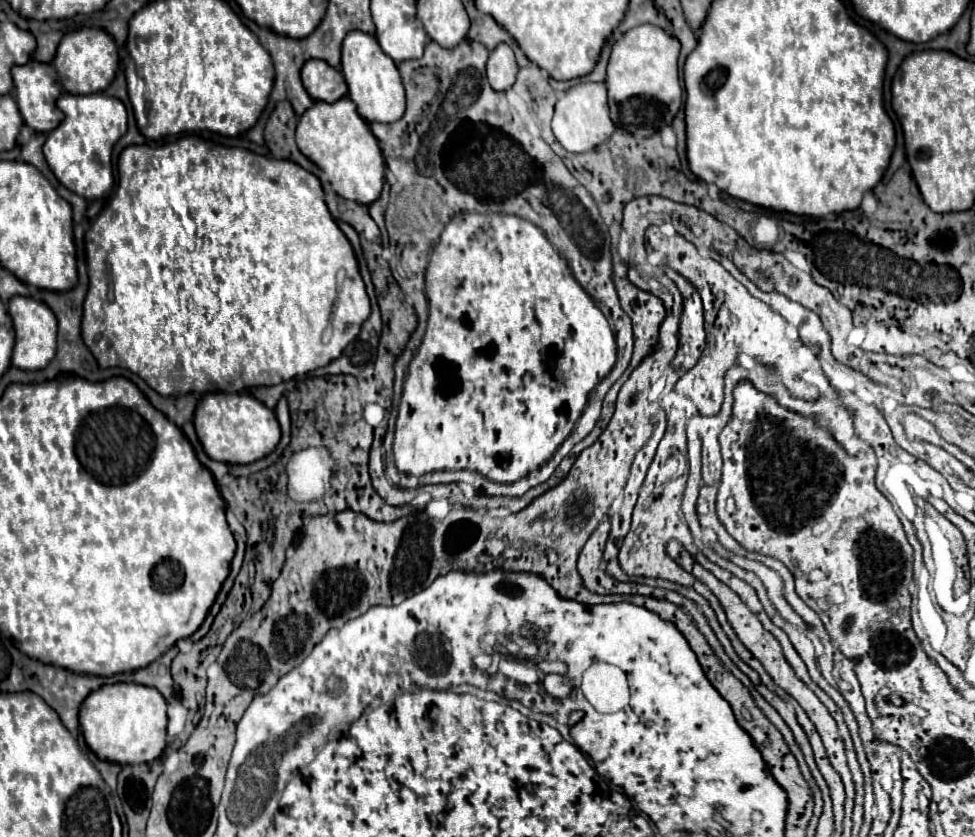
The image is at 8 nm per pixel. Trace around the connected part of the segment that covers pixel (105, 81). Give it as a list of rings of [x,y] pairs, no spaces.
[[[81,28],[63,36],[53,66],[59,72],[59,80],[69,94],[93,94],[103,92],[113,80],[119,66],[119,54],[113,38],[105,30]]]

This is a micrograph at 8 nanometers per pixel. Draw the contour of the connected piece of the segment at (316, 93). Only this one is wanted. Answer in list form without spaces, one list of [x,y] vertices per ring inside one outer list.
[[[309,60],[301,68],[301,80],[313,100],[335,102],[347,94],[343,74],[325,60]]]

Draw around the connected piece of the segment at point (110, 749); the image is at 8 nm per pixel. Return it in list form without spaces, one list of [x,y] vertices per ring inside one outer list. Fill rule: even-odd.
[[[117,682],[117,684],[103,684],[99,690],[93,690],[85,698],[85,702],[81,704],[79,720],[81,720],[81,730],[83,730],[83,736],[89,744],[89,748],[99,758],[111,760],[111,762],[117,762],[117,764],[153,762],[165,750],[165,726],[167,726],[165,708],[167,708],[167,702],[157,688],[143,686],[143,684]]]

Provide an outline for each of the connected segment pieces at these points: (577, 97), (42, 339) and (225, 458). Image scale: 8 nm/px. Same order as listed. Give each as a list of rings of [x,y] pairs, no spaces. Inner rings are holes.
[[[579,82],[571,86],[555,104],[553,134],[567,152],[587,152],[603,144],[615,130],[609,118],[607,88],[603,82]]]
[[[13,296],[9,300],[9,314],[15,326],[15,346],[13,346],[13,366],[21,370],[41,370],[55,358],[57,348],[57,318],[53,310],[33,298]]]
[[[205,394],[195,410],[195,432],[211,460],[225,464],[251,464],[269,456],[279,444],[281,430],[271,408],[251,394]]]

